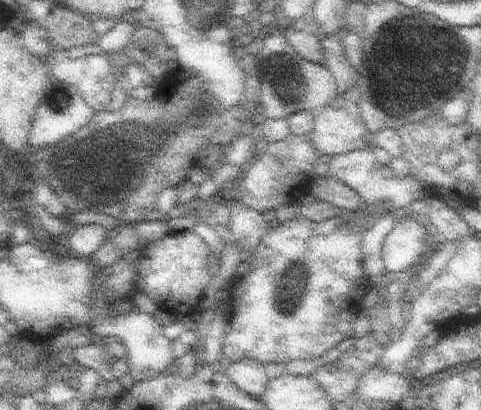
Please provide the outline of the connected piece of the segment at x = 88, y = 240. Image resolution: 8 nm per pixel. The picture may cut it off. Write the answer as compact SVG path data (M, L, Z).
M81 225L67 239L67 247L73 255L91 259L101 249L101 245L105 245L105 241L109 239L109 233L105 233L105 231L107 229L101 225Z

